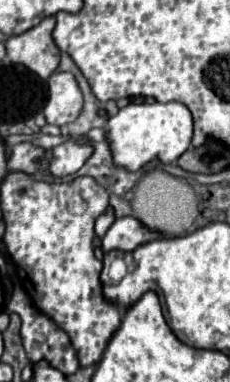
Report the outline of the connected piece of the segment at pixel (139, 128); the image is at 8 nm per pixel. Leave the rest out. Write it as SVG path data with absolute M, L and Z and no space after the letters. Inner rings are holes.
M129 103L119 109L117 115L107 119L109 125L109 149L117 167L127 171L139 171L149 161L159 159L161 163L177 161L183 151L191 145L193 119L181 103Z

